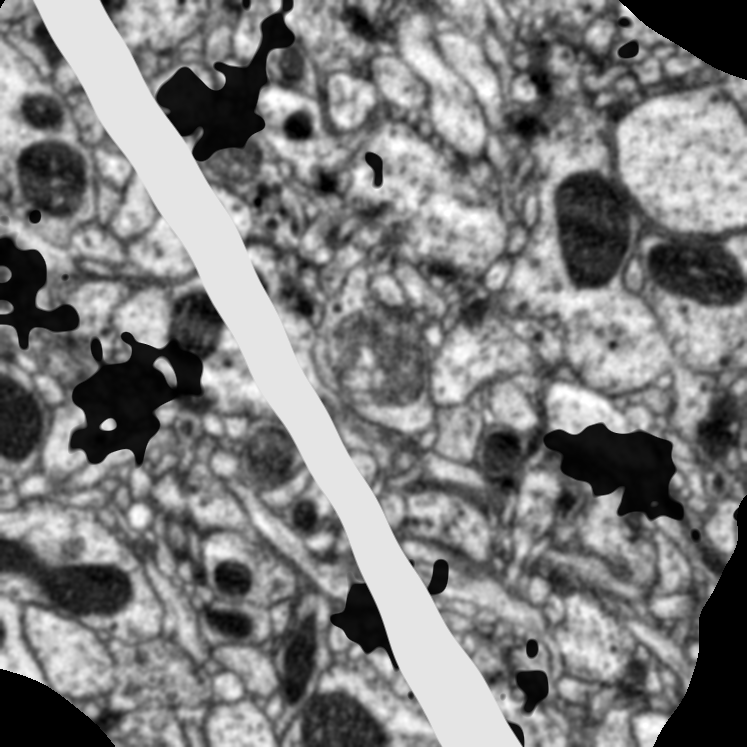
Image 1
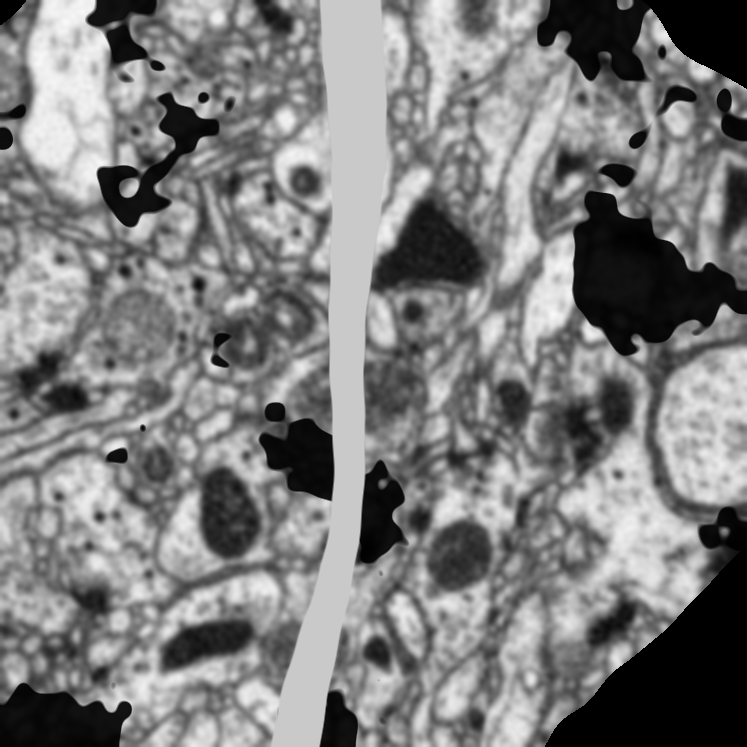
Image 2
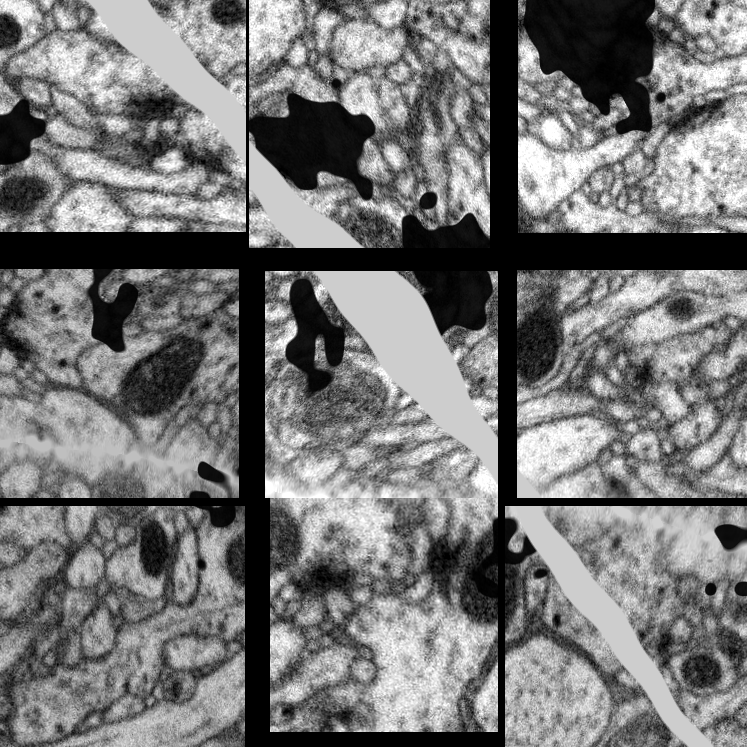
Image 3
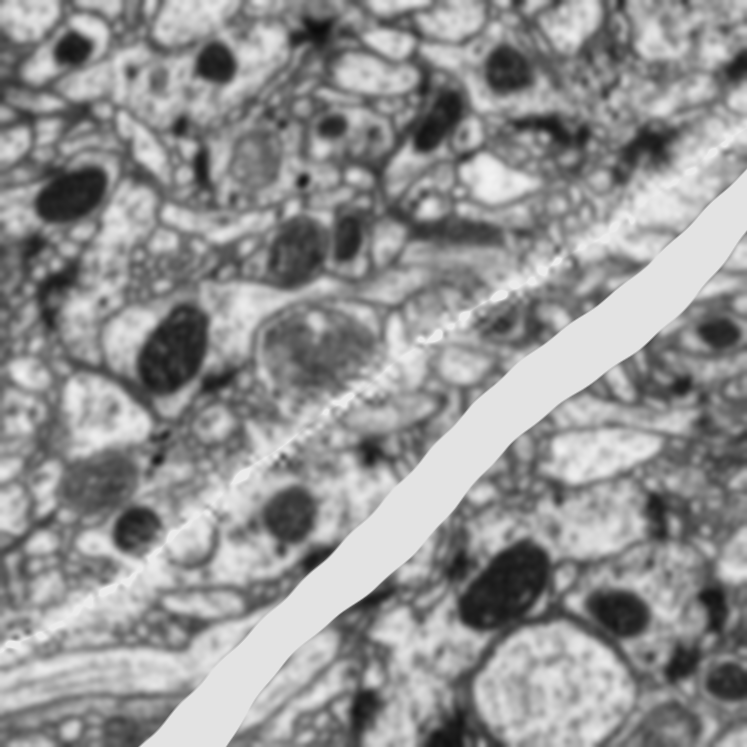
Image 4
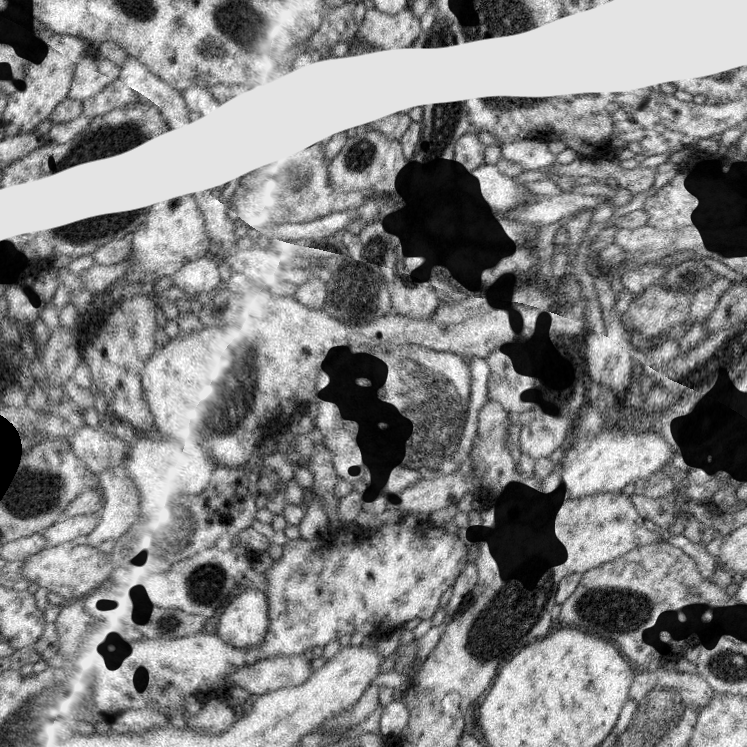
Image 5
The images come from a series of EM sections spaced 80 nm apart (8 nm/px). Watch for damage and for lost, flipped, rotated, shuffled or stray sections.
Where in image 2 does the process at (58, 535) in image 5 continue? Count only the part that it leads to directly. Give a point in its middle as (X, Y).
(202, 734)

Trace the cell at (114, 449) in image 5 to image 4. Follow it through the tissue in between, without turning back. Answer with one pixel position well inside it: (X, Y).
(32, 375)

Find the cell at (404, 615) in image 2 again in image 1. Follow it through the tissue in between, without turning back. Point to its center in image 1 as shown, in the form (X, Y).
(350, 100)

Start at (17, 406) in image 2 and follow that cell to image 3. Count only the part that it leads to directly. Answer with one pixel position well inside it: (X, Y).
(59, 132)

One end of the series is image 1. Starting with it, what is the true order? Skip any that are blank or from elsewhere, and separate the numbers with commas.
1, 5, 4, 3, 2

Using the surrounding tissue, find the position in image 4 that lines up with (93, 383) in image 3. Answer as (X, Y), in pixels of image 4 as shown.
(107, 364)

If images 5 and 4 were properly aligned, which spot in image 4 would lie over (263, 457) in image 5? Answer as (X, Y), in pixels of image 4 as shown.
(207, 408)

